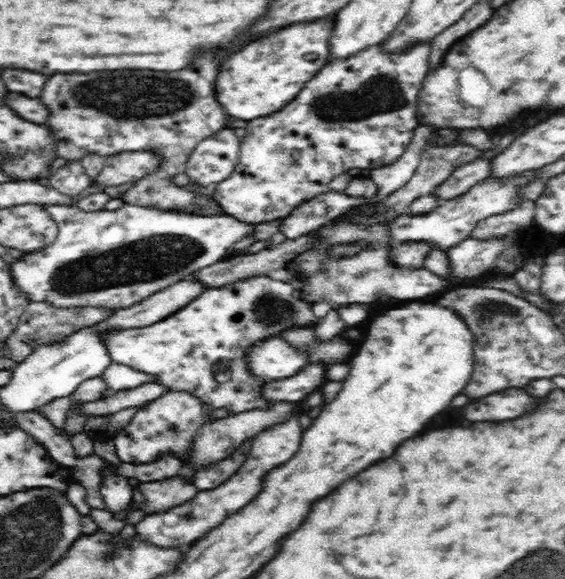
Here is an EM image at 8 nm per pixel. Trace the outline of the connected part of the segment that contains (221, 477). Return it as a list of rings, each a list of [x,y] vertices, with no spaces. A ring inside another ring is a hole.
[[[233,450],[233,454],[224,460],[210,461],[207,465],[200,466],[195,470],[194,486],[199,491],[212,490],[220,484],[224,484],[233,474],[236,474],[244,465],[248,450]],[[228,460],[228,462],[226,462]]]

